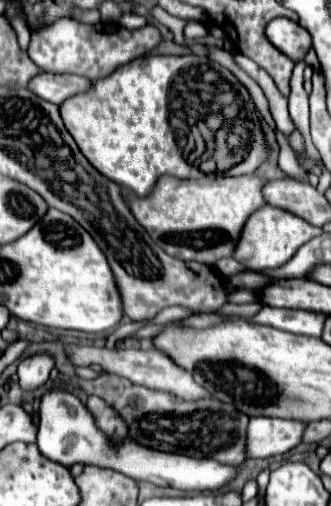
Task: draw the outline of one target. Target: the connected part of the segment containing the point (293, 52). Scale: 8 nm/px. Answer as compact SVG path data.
M276 18L266 28L268 40L280 48L294 62L302 62L312 48L312 38L308 30L288 18Z

